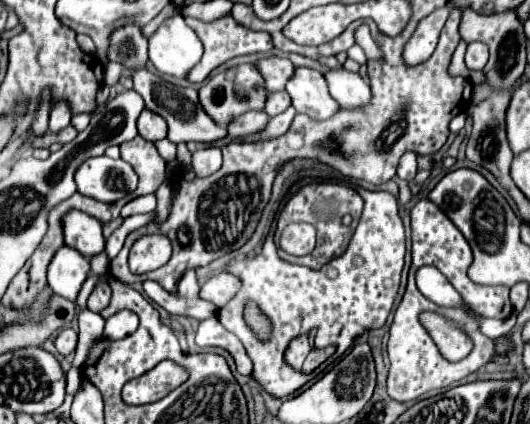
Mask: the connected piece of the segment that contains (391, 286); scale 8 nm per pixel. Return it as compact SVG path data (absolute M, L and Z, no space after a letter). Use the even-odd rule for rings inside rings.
M358 187L358 193L364 199L360 223L352 235L348 249L340 257L332 259L328 267L312 271L308 267L280 259L272 235L266 235L262 251L258 255L236 255L224 267L224 271L236 275L242 281L242 287L224 307L218 309L218 319L246 347L250 359L254 361L251 373L254 381L276 399L290 397L305 383L324 372L327 366L339 357L341 359L346 349L349 349L356 337L360 337L364 331L380 329L386 323L388 313L394 305L406 253L405 231L398 215L398 201L388 191L366 191ZM248 299L256 301L262 311L270 311L268 317L274 325L274 331L268 343L258 341L244 325L242 311ZM312 327L318 329L317 348L334 344L338 345L338 349L328 361L312 373L305 374L286 365L284 351L296 335L310 333Z

